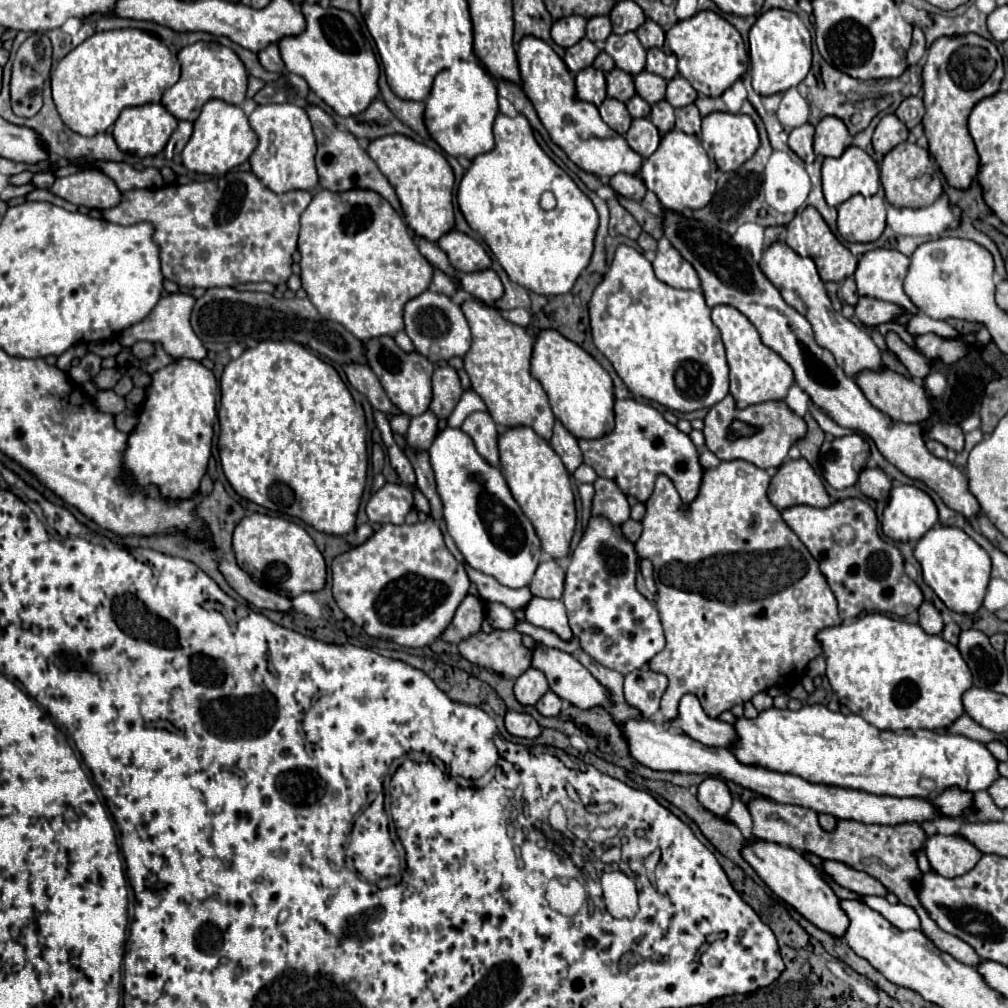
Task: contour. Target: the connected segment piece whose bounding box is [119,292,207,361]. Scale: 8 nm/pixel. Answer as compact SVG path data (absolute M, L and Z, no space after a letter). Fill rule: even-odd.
M182 292L164 296L164 298L156 304L156 308L152 310L152 314L148 314L146 320L134 324L132 328L128 328L128 330L124 330L124 332L120 334L120 344L123 347L131 347L139 341L159 343L162 344L164 350L166 350L170 356L174 356L174 358L202 360L204 356L207 356L206 348L202 346L200 338L196 338L194 330L190 328L190 312L192 312L192 308L194 308L194 302L196 302L196 300L194 300L192 296L182 294Z

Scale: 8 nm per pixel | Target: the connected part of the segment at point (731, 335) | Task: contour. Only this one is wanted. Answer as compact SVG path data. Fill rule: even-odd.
M716 306L712 308L712 322L720 330L726 348L730 366L730 394L736 398L736 406L746 408L752 404L786 398L788 388L794 382L792 368L772 348L762 344L760 334L750 324L750 320L732 306Z

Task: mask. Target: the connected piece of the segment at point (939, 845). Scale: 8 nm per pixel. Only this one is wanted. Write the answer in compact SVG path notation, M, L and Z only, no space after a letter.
M958 834L930 836L926 840L924 852L930 860L932 870L946 878L956 878L956 876L966 874L978 864L982 856L982 852L974 844L970 844L966 838Z

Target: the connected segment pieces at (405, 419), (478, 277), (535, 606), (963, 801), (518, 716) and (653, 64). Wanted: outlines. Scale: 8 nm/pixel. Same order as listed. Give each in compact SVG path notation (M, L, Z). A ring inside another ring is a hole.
M404 413L393 416L390 420L390 426L392 431L400 435L405 435L409 426L409 421L410 418Z
M490 268L482 270L482 272L464 274L464 278L460 280L460 286L484 304L492 304L504 294L504 286L502 286L498 274Z
M532 598L532 602L528 602L528 610L524 610L524 612L526 612L526 620L530 624L552 630L562 640L572 638L572 630L568 626L568 618L566 618L566 610L564 610L562 600Z
M948 790L948 794L936 796L936 802L944 806L944 814L960 814L960 806L974 806L972 794L960 794L960 790Z
M508 710L504 722L506 722L506 730L512 736L518 736L518 738L538 738L540 736L540 726L530 714Z
M650 48L650 50L648 50L646 70L652 72L652 74L662 76L664 80L672 80L672 78L678 74L676 56L666 54L662 48Z

